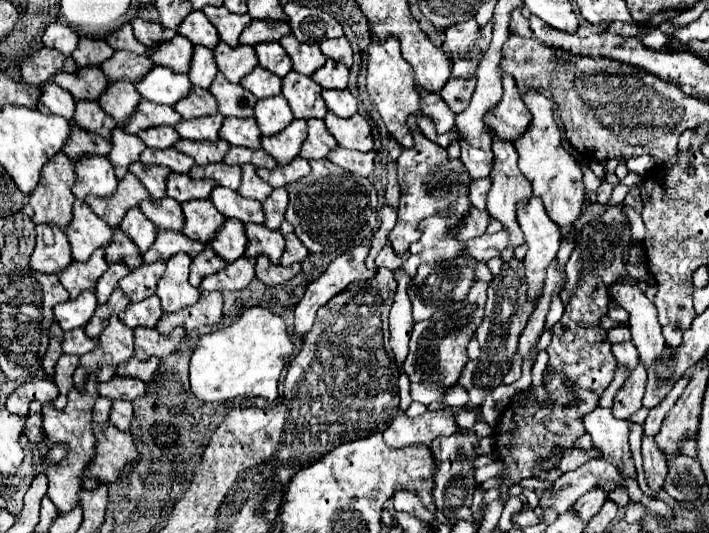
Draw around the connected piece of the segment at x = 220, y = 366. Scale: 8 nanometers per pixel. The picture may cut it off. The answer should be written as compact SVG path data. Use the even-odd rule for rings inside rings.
M253 306L227 330L217 330L201 336L191 356L191 390L203 402L229 400L237 396L277 398L277 384L283 368L293 358L293 340L281 316L267 308Z

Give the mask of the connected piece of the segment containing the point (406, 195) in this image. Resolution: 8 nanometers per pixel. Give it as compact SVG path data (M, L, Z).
M409 120L409 126L413 128L413 148L403 148L397 164L397 178L399 178L399 186L401 186L401 198L399 198L399 208L397 208L397 224L389 234L391 246L393 250L403 256L409 248L411 242L417 240L419 236L419 222L427 216L433 216L433 212L437 212L437 208L445 208L445 204L449 204L449 200L453 200L453 196L457 196L457 192L467 192L469 190L469 182L471 176L465 170L463 162L451 162L445 156L445 150L441 146L437 146L435 142L431 142L429 138L423 136L423 132L417 128L415 120Z

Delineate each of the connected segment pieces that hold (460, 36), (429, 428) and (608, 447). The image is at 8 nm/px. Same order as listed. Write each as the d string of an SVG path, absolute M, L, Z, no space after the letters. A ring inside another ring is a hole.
M475 18L453 24L445 30L445 48L449 48L455 78L475 74L485 48L489 48L491 30L493 20L481 28Z
M447 408L427 410L415 418L409 418L403 410L399 410L389 428L383 432L383 438L391 448L405 448L413 444L429 446L437 436L455 434L457 428L459 424L455 422L455 414Z
M595 408L583 416L583 426L591 434L595 448L601 448L609 462L619 468L623 478L635 478L635 466L629 450L629 420L617 420L611 408Z

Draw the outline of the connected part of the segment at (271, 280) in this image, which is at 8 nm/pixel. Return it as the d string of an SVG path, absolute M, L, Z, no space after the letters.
M259 256L255 272L257 272L257 278L265 286L279 286L279 284L289 282L293 276L297 276L301 272L301 264L293 264L293 266L285 268L285 266L269 264L269 260L265 260L265 256Z

